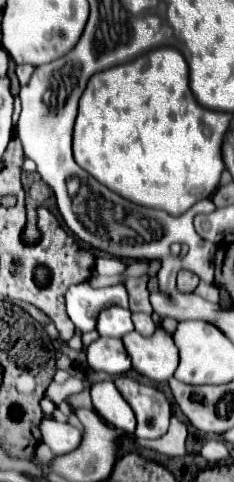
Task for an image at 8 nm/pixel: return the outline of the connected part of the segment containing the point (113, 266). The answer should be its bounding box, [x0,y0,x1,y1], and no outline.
[96,258,126,276]

